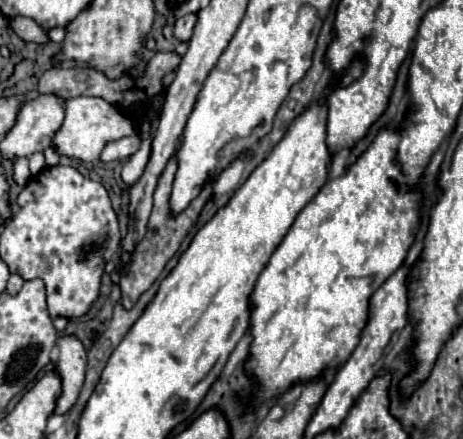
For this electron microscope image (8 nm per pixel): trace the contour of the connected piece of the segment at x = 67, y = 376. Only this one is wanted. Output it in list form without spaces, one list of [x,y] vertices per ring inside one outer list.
[[[60,337],[58,347],[60,347],[60,357],[56,361],[56,371],[62,377],[62,395],[56,403],[54,413],[66,413],[78,399],[78,393],[84,383],[86,349],[76,337]]]

